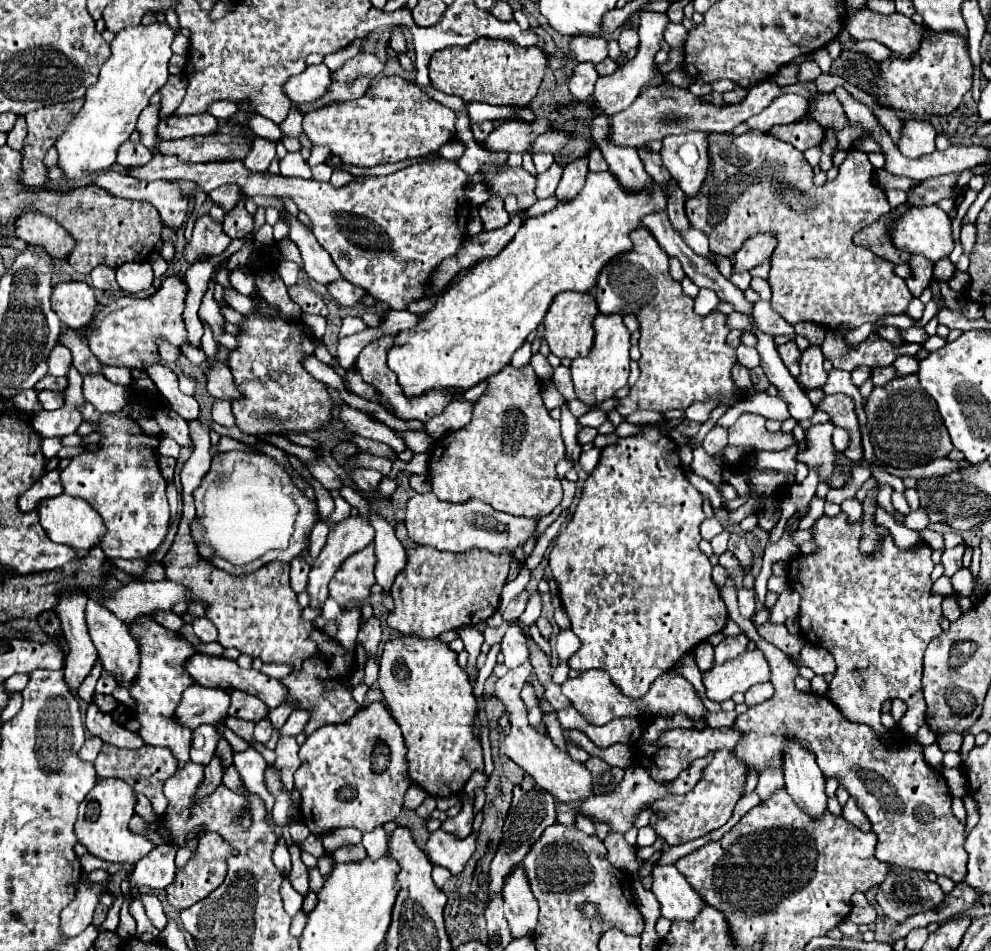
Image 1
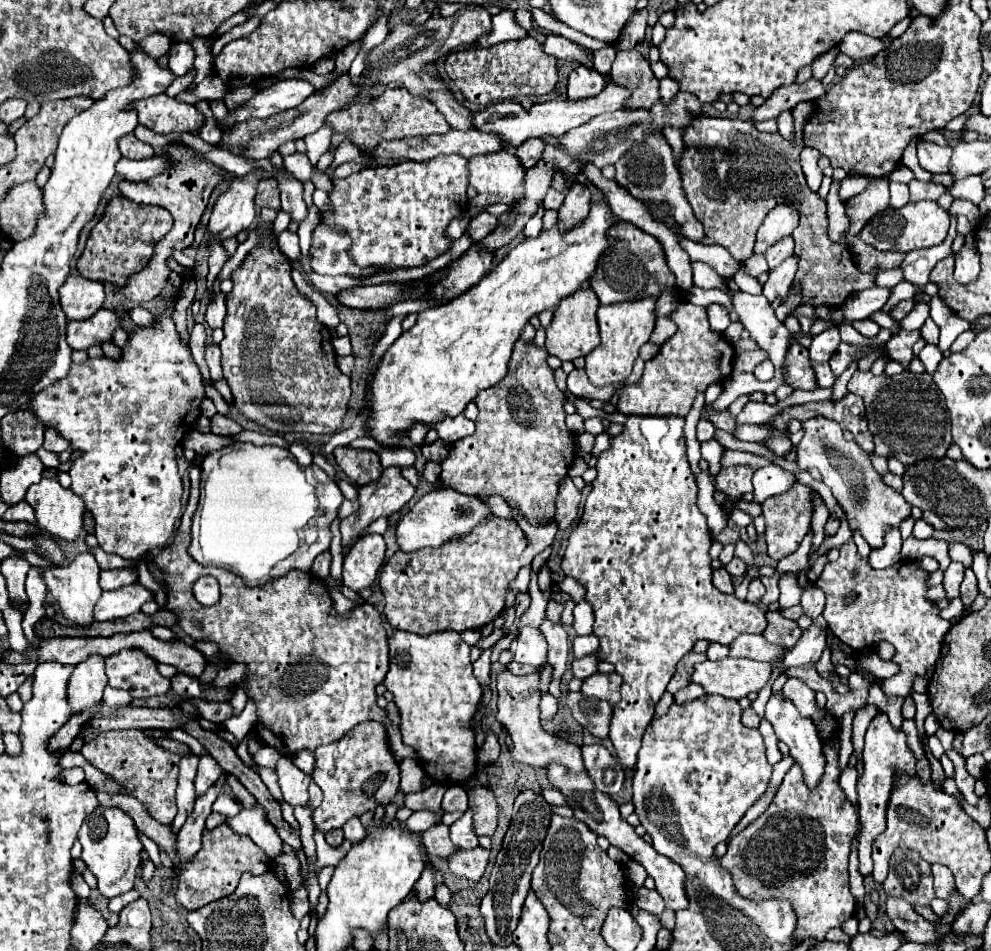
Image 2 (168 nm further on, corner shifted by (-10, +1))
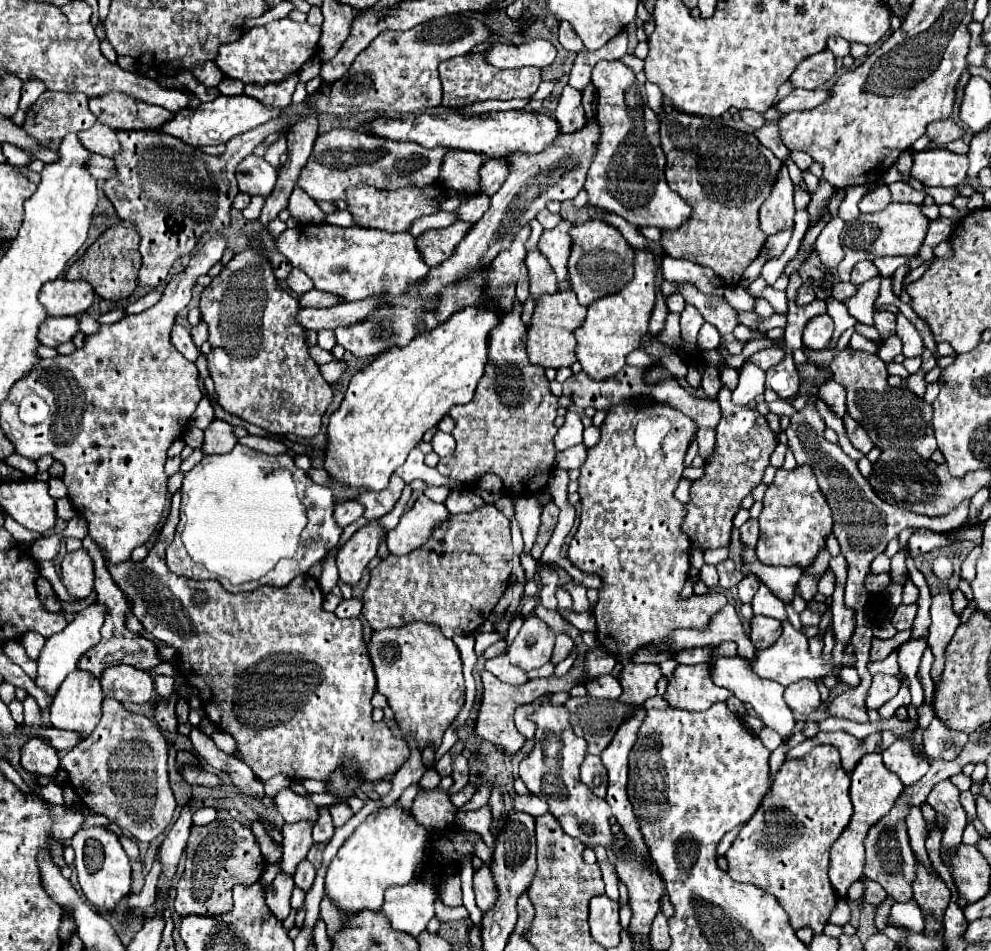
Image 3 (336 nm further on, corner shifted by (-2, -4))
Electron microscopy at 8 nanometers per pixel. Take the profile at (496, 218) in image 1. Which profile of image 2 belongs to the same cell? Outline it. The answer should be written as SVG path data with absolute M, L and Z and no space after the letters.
M481 212L479 216L473 216L469 220L469 226L465 228L465 234L473 240L473 242L479 242L483 240L497 224L497 216L491 216L487 212Z

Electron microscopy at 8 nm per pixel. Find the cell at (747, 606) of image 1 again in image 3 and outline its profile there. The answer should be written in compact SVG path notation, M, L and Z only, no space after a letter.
M745 575L743 581L737 585L737 593L739 593L739 599L741 603L751 603L753 595L757 593L759 589L759 581L755 575Z

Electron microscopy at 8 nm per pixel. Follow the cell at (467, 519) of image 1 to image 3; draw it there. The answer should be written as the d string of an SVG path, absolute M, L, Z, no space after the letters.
M419 495L415 505L401 515L399 525L387 533L389 553L401 557L425 545L433 531L449 519L449 511L443 503L435 503L425 495Z

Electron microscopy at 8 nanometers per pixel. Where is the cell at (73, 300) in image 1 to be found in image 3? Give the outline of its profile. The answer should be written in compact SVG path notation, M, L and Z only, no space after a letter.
M59 277L43 285L39 293L41 305L51 317L65 317L65 315L81 315L85 313L95 299L95 291L87 281L69 281Z

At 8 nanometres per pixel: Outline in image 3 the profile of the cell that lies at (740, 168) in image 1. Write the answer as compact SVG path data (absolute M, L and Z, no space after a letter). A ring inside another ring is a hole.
M665 105L665 115L661 117L661 147L667 155L667 183L691 205L687 225L675 229L675 233L663 231L661 247L671 257L705 265L727 285L737 285L743 271L758 257L768 238L759 229L757 211L771 195L781 169L781 159L761 147L751 133L721 127L721 123L683 113L671 105ZM727 163L753 163L753 169L757 171L735 171L733 167L727 167Z

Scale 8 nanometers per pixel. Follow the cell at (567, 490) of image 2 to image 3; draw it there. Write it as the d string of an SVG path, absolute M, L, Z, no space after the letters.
M549 501L547 505L543 505L541 529L539 529L537 541L535 541L533 551L531 551L533 559L539 559L539 557L541 557L541 553L543 553L543 549L545 549L545 545L549 543L549 539L551 539L551 535L553 535L555 525L557 525L557 517L559 517L559 507L557 507L553 501Z

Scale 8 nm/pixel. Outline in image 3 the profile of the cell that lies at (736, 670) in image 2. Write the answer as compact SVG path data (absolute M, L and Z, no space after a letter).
M709 663L679 665L665 691L665 699L671 707L689 711L705 711L717 701L727 701L729 697L733 697L729 689L713 683Z

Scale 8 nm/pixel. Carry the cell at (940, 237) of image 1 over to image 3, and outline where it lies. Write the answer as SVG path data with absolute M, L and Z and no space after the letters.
M891 203L887 209L877 213L861 213L857 219L845 223L845 229L841 233L841 245L845 251L843 261L837 267L837 275L841 281L849 281L849 273L855 263L885 255L917 255L921 249L925 235L927 235L929 219L923 215L921 207L915 203Z

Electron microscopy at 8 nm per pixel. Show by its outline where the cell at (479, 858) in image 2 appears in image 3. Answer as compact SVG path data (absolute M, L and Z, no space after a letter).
M487 865L473 873L473 893L477 907L487 911L495 903L495 883L491 881L491 871Z

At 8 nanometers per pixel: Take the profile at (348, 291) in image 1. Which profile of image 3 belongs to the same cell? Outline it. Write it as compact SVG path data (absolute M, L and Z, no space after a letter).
M293 269L293 271L291 271L291 275L287 277L287 285L289 285L289 289L291 289L291 291L295 291L297 295L303 295L303 293L311 291L313 281L311 281L303 271Z

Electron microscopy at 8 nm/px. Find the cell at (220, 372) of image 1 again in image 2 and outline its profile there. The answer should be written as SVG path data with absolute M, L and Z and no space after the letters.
M209 344L209 346L205 348L205 360L207 360L207 364L209 364L211 378L213 378L213 380L223 378L223 370L221 370L221 352L219 352L219 346Z

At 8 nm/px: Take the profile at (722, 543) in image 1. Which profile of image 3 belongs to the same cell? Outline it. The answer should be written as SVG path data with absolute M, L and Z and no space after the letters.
M703 565L701 569L701 581L707 585L707 587L715 587L719 577L717 577L717 567L715 565Z

